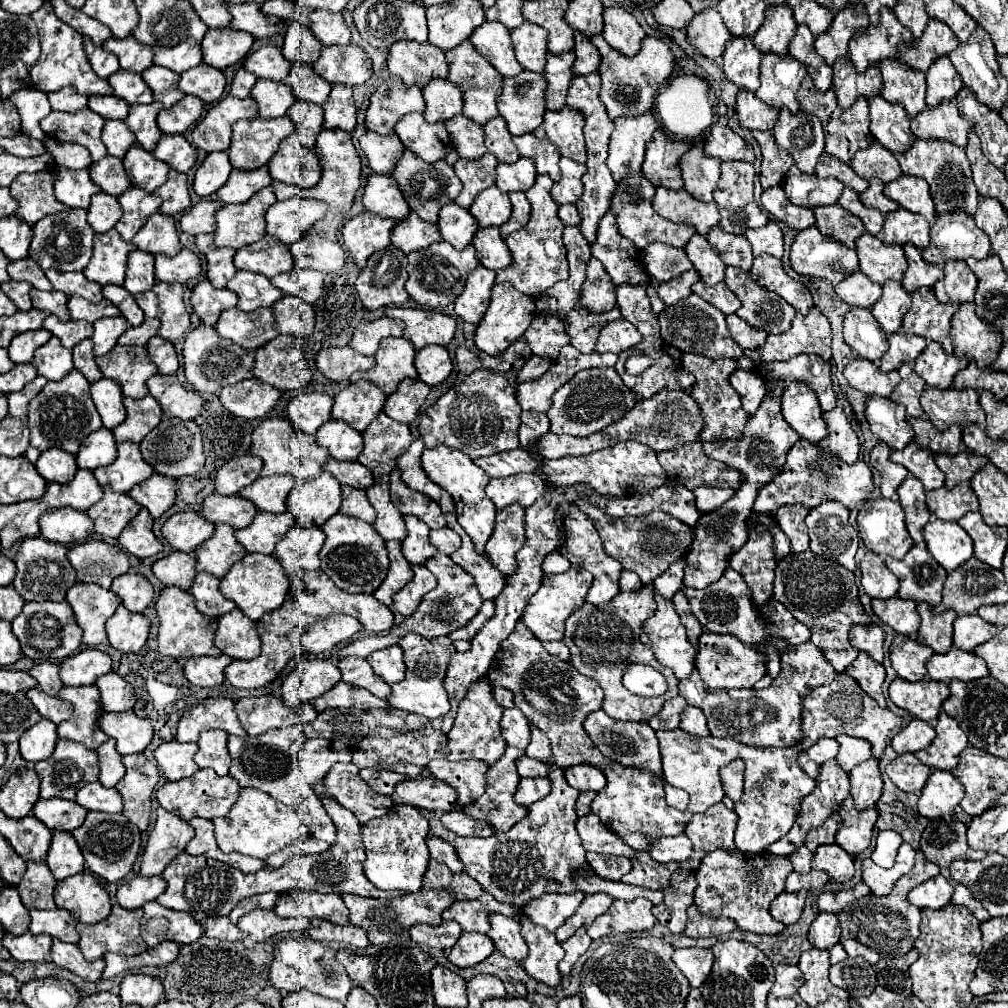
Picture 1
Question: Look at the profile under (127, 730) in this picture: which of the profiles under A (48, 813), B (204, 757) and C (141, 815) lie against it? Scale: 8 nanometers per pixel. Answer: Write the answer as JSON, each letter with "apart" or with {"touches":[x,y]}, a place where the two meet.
{"A":"apart","B":"apart","C":{"touches":[132,754]}}

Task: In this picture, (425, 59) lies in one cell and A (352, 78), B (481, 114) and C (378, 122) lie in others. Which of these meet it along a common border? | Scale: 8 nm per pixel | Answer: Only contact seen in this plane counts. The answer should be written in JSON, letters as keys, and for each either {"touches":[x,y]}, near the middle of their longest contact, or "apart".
{"A":"apart","B":{"touches":[447,65]},"C":{"touches":[406,85]}}

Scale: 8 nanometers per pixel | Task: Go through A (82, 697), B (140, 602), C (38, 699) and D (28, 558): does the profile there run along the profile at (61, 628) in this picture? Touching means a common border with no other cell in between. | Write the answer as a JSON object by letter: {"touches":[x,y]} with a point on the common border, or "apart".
{"A":"apart","B":"apart","C":"apart","D":{"touches":[45,601]}}

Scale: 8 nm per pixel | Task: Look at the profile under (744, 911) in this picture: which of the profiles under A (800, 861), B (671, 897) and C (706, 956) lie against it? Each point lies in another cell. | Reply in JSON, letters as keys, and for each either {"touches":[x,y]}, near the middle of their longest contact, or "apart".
{"A":{"touches":[790,863]},"B":{"touches":[695,887]},"C":"apart"}

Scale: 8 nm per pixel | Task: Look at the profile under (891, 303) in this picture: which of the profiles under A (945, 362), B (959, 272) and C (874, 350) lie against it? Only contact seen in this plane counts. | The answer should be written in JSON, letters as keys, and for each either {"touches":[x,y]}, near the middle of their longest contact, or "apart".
{"A":"apart","B":"apart","C":{"touches":[878,323]}}

